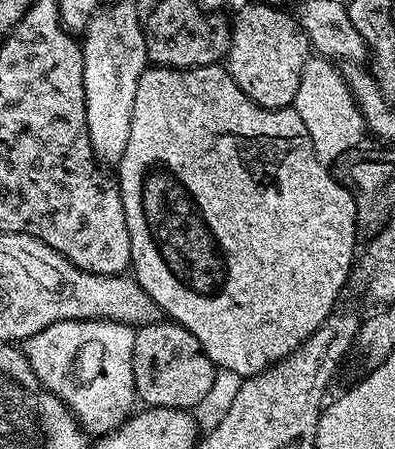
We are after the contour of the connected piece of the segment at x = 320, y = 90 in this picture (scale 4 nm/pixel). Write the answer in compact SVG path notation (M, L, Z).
M312 58L304 66L302 82L298 86L298 94L294 105L296 113L306 122L306 130L310 134L310 142L318 154L318 158L325 162L335 162L339 156L353 151L363 136L366 136L364 116L352 96L352 89L344 80L343 71L333 61L327 58Z

